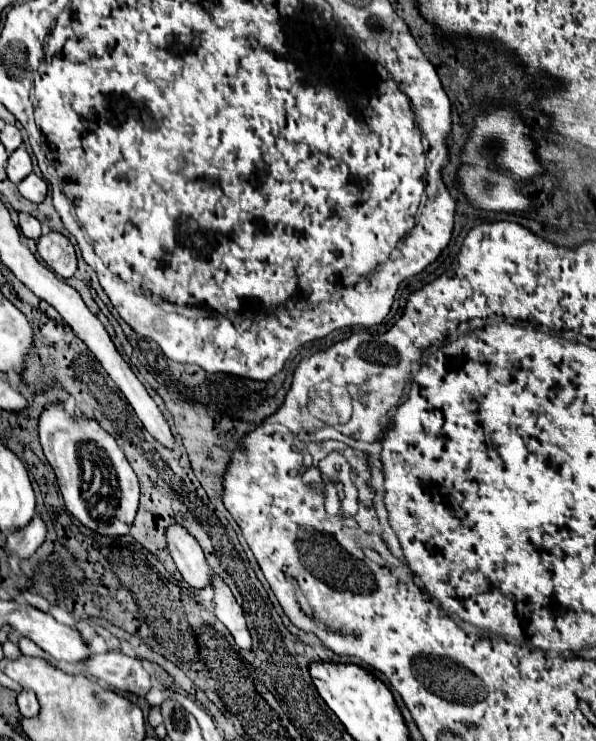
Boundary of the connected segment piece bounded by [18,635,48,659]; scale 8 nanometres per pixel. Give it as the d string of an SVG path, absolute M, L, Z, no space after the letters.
M18 637L18 647L20 647L20 651L24 653L24 655L38 655L38 657L46 657L48 659L48 655L44 655L44 651L38 647L38 645L34 645L30 639L26 639L26 637Z

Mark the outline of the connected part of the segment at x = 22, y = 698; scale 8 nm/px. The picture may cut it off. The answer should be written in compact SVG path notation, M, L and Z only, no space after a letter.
M22 687L22 691L18 693L18 707L20 707L20 711L22 711L24 717L34 717L38 713L36 693L32 693L32 689Z

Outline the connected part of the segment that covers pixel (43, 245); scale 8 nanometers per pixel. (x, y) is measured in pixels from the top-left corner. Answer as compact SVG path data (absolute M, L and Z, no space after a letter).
M50 231L46 235L42 235L36 241L38 247L38 255L42 257L42 261L60 277L68 279L76 273L76 255L74 255L74 247L70 243L68 237L64 237L62 233Z

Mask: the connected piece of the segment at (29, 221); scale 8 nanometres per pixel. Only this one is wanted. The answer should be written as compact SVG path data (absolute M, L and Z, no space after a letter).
M18 213L20 221L18 221L18 227L22 231L24 237L30 237L30 239L38 239L42 235L42 225L36 217L28 215L28 213Z

